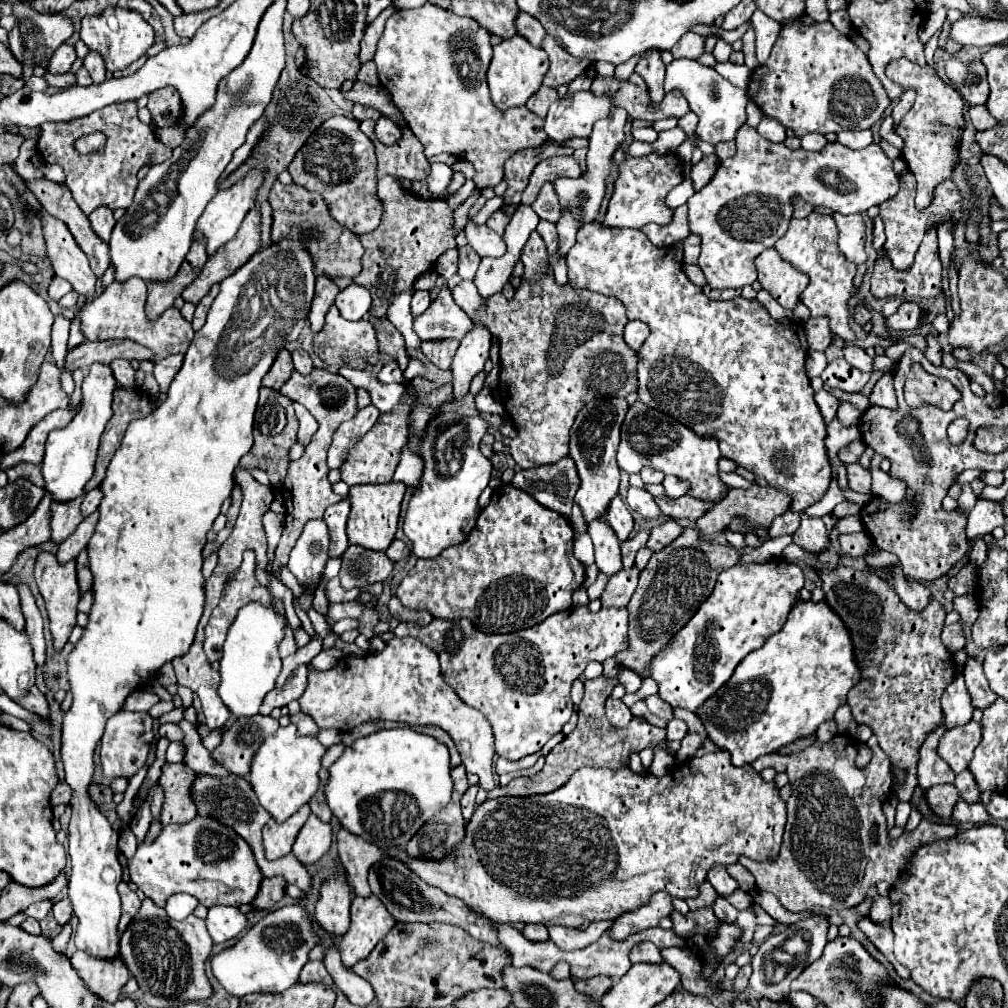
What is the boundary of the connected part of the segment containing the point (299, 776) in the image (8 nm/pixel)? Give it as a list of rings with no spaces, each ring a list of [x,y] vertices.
[[[295,725],[279,727],[275,733],[271,733],[259,751],[253,757],[251,771],[249,771],[249,783],[261,803],[261,807],[277,821],[283,823],[289,819],[301,805],[305,805],[319,787],[319,769],[321,769],[321,757],[327,749],[319,743],[317,737],[301,737],[295,731]]]

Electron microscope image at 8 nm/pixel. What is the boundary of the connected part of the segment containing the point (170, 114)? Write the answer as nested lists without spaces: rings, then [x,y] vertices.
[[[173,87],[153,91],[149,95],[147,109],[151,111],[151,121],[157,127],[177,127],[183,117],[181,97]]]

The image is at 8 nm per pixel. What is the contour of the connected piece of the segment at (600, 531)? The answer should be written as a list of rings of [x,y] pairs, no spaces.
[[[597,519],[589,525],[587,533],[593,539],[595,545],[595,565],[601,573],[607,577],[615,575],[621,569],[621,549],[619,541],[615,539],[615,533],[611,533],[611,527],[603,519]]]

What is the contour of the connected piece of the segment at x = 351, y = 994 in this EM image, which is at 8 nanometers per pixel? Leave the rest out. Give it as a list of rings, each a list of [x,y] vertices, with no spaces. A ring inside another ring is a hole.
[[[331,945],[323,957],[323,965],[327,969],[327,973],[331,975],[331,979],[335,981],[335,985],[347,995],[347,999],[353,1003],[353,1005],[359,1005],[359,1007],[367,1007],[375,993],[373,993],[373,987],[361,979],[359,975],[355,975],[351,969],[343,967],[341,959],[339,959],[339,951],[335,945]]]

